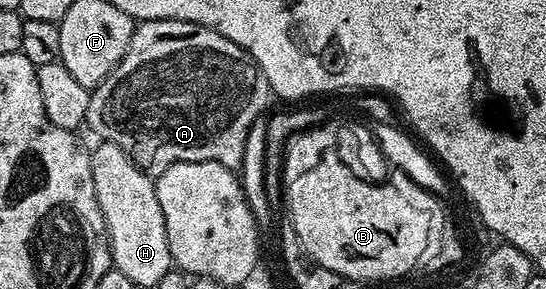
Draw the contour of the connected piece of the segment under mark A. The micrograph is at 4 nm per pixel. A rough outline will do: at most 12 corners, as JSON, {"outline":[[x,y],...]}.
{"outline":[[135,25],[86,126],[145,174],[238,168],[272,99],[211,26]]}

